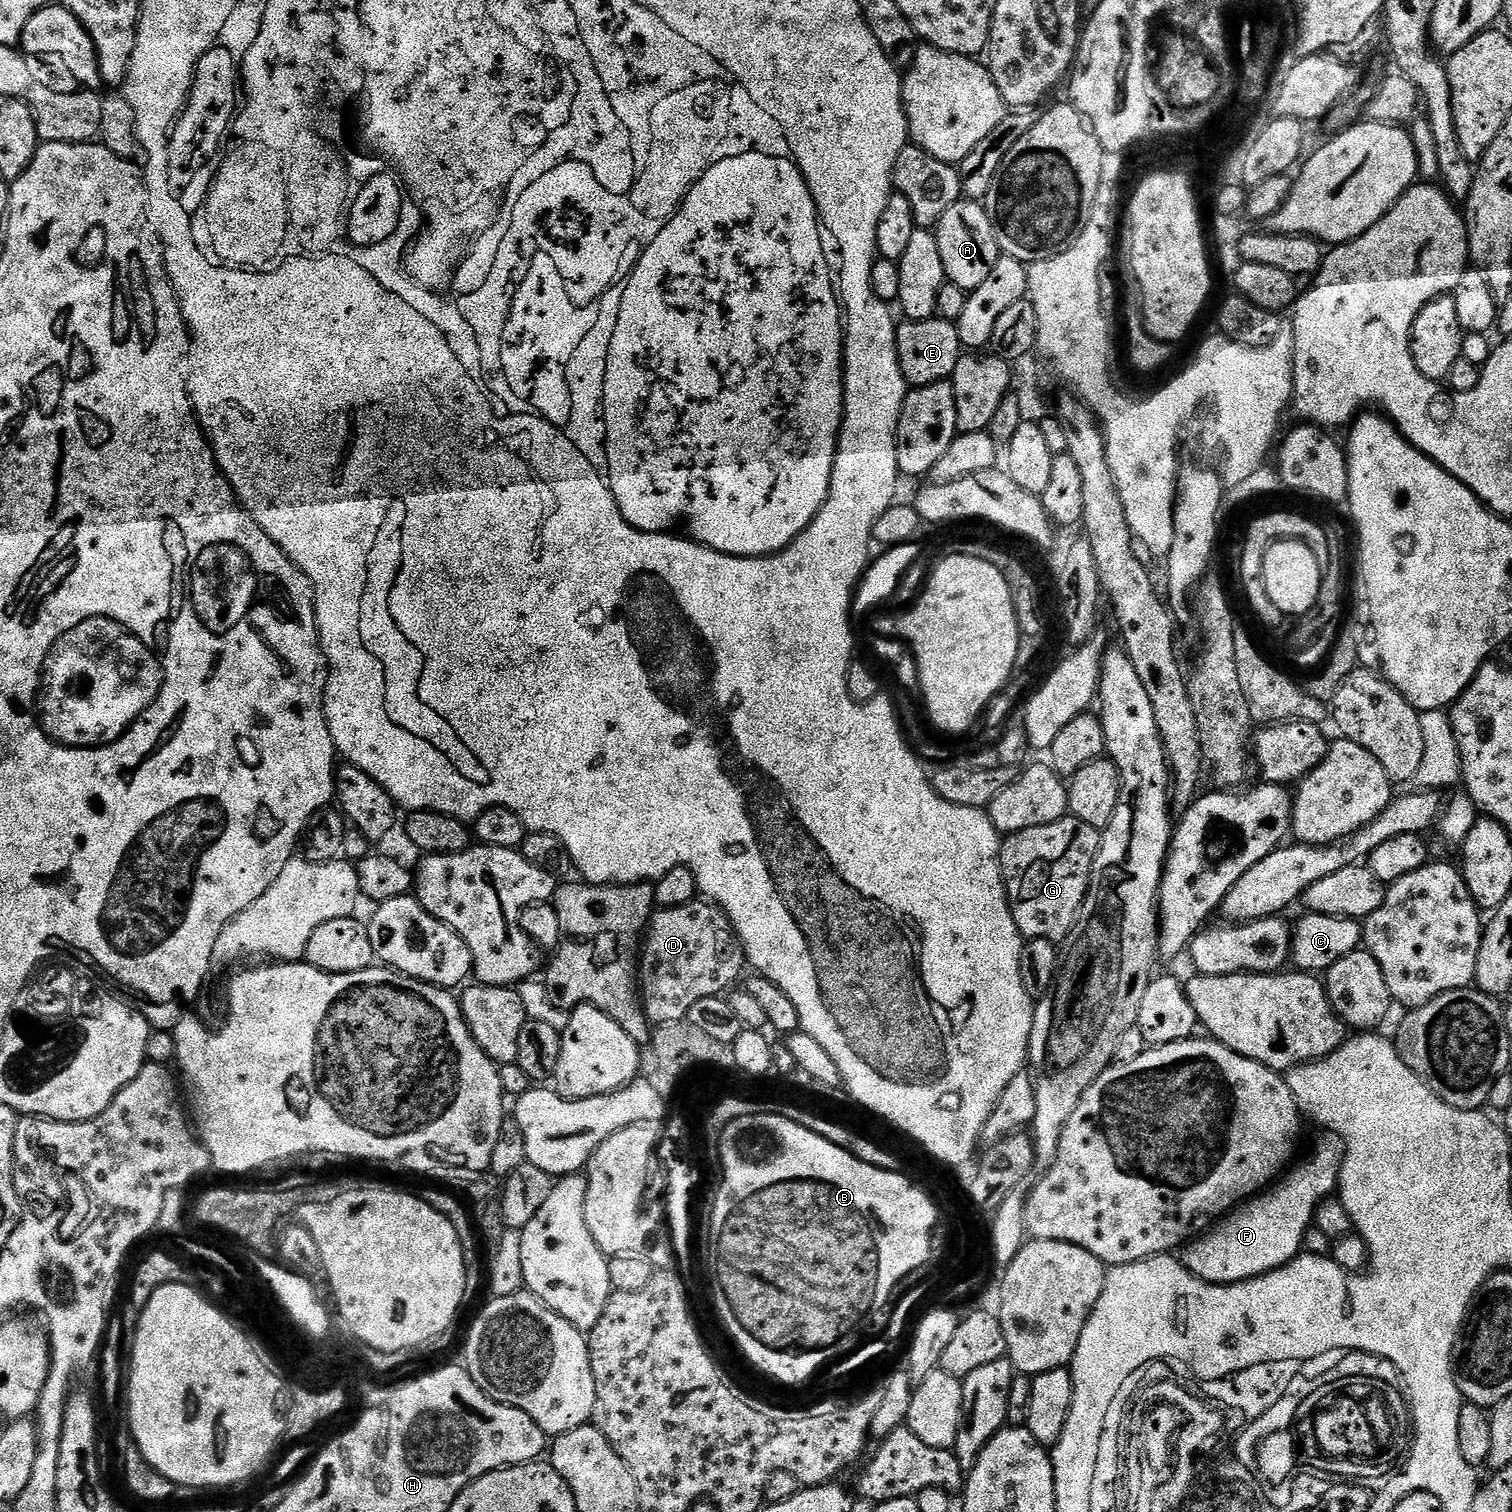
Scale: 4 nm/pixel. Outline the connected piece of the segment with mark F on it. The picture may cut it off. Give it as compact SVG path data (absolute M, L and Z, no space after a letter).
M1328 1139L1332 1140L1322 1141L1312 1157L1300 1165L1297 1163L1283 1177L1284 1181L1273 1183L1263 1195L1251 1197L1223 1217L1203 1238L1191 1241L1182 1256L1185 1266L1208 1284L1240 1284L1255 1276L1265 1276L1301 1255L1304 1231L1313 1227L1316 1207L1338 1188L1342 1144L1339 1139Z

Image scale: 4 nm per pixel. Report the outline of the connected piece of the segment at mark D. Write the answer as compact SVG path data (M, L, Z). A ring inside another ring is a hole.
M697 898L686 906L660 908L653 912L642 940L642 955L638 961L638 991L648 1023L659 1026L685 1019L690 1006L702 1002L702 998L727 993L733 987L731 984L740 975L745 975L744 968L746 969L744 947L740 945L740 938L736 935L730 918L715 902Z

